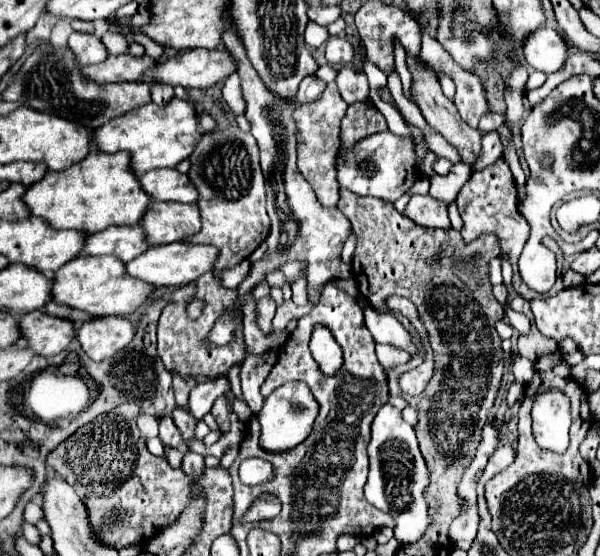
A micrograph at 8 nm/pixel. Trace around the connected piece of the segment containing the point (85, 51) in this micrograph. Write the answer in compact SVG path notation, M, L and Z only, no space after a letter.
M73 32L69 36L69 46L75 52L79 64L89 66L89 64L99 64L107 58L107 48L95 34L83 34L83 32Z

